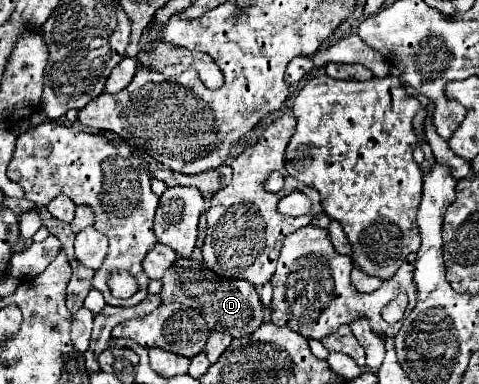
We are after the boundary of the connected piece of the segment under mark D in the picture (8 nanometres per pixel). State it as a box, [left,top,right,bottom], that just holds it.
[161,257,265,337]

